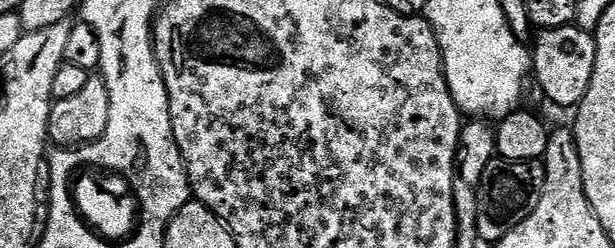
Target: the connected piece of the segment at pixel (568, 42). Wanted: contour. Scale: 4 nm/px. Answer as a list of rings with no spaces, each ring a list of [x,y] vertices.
[[[572,25],[543,29],[538,32],[538,35],[539,40],[536,41],[535,47],[533,46],[533,79],[539,82],[539,87],[547,94],[549,102],[556,103],[559,107],[578,108],[579,102],[583,100],[589,85],[593,81],[593,69],[597,57],[594,34],[583,31],[579,26]]]

